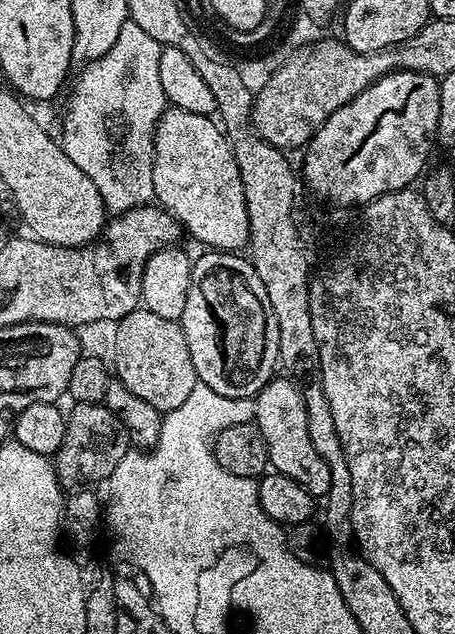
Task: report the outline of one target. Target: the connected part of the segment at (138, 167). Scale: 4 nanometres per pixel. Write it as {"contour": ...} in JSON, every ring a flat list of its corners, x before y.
{"contour":[[126,21,121,27,117,42,114,43,112,50,104,54,102,58,98,58,96,62,85,65,79,72,81,72,72,88,70,100,66,104,66,116,62,124,64,130,62,136,60,135,60,143,62,149,68,154,68,158,76,163,76,166,84,172,85,175,93,183,97,193,100,194,101,200,104,202,107,211,112,214,119,212,127,212,129,209,138,207,145,207,148,203,153,201,154,187,152,186,152,166,154,165,154,132,158,120,162,117,167,108,166,95,164,94,163,86,160,83,160,54,162,53,162,46,154,38,149,37,144,30,141,30,135,23]]}

